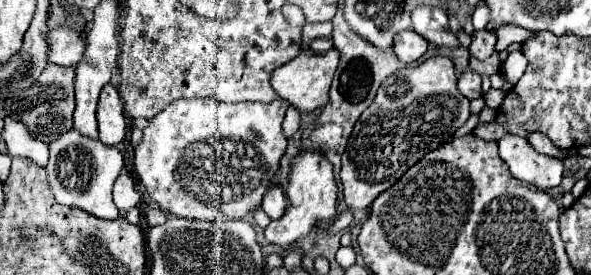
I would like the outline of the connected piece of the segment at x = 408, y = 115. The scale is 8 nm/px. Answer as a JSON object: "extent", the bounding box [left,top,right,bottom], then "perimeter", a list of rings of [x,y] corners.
{"extent":[340,55,470,211],"perimeter":[[[434,55],[426,59],[418,67],[404,67],[394,71],[390,77],[384,79],[380,85],[376,99],[372,105],[360,115],[358,123],[354,125],[346,151],[342,155],[342,171],[340,171],[340,181],[344,185],[344,201],[350,211],[360,211],[368,209],[372,201],[390,189],[416,161],[420,161],[426,153],[438,149],[442,143],[450,141],[460,129],[470,115],[470,105],[468,99],[458,91],[456,87],[456,71],[454,65],[448,57],[444,55]]]}

